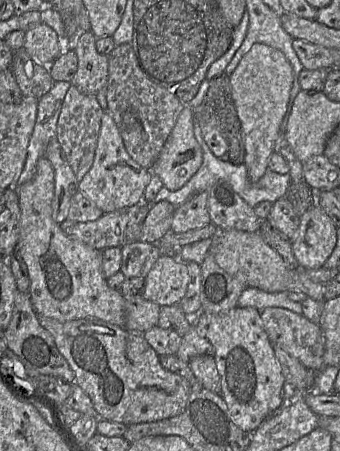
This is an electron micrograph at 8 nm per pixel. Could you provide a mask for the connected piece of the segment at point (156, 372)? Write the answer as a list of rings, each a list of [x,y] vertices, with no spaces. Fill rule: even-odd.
[[[38,315],[40,324],[50,332],[55,344],[75,374],[75,383],[89,396],[99,419],[125,425],[159,421],[180,414],[190,395],[190,382],[165,369],[159,355],[141,333],[130,332],[97,318],[76,319],[66,322]]]

